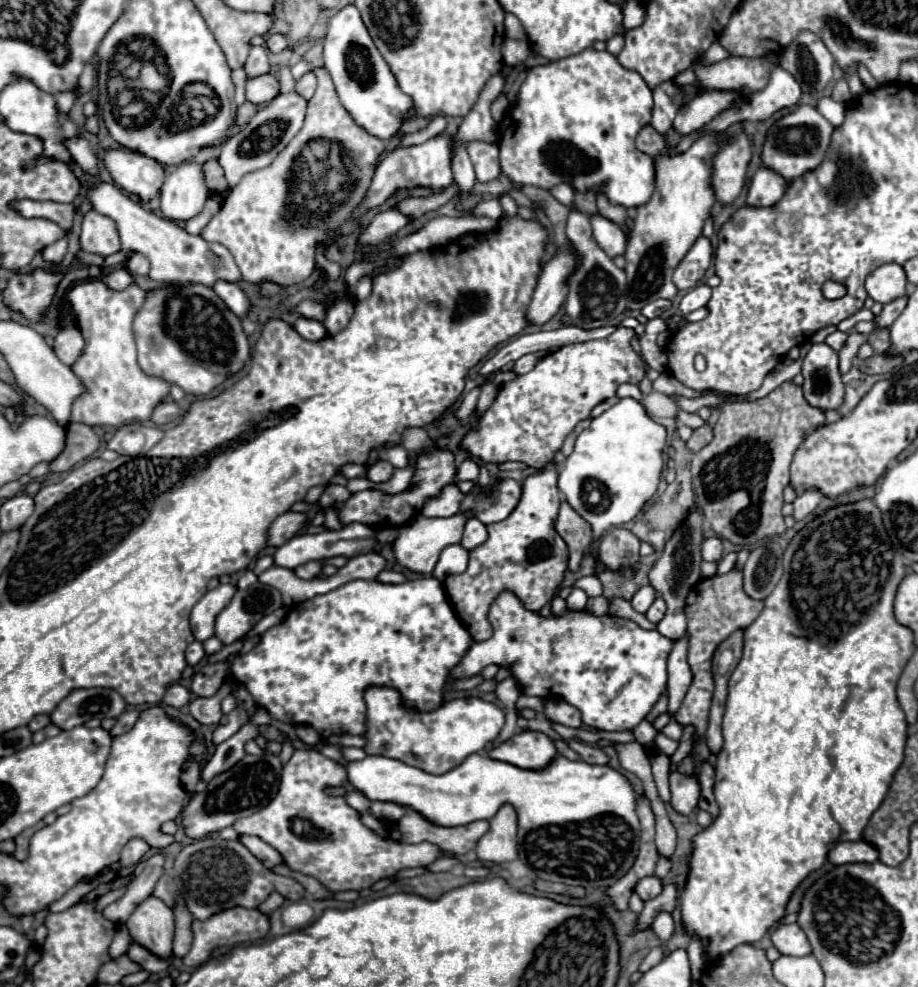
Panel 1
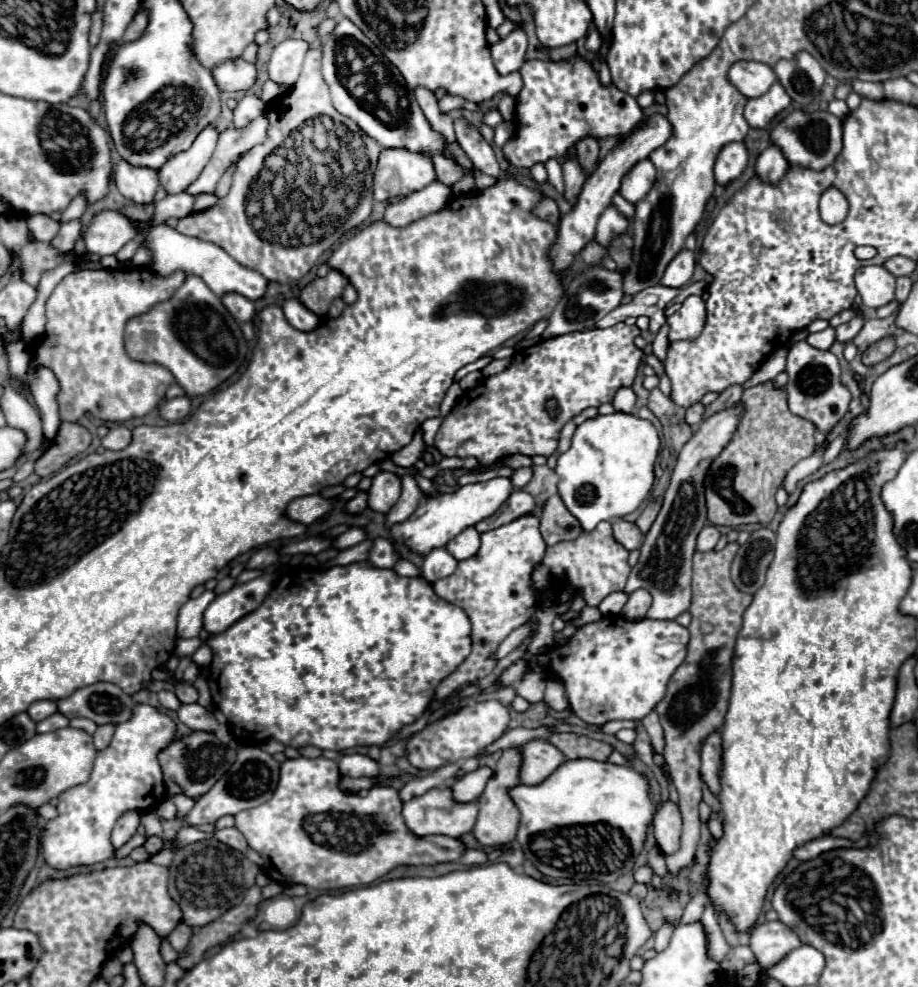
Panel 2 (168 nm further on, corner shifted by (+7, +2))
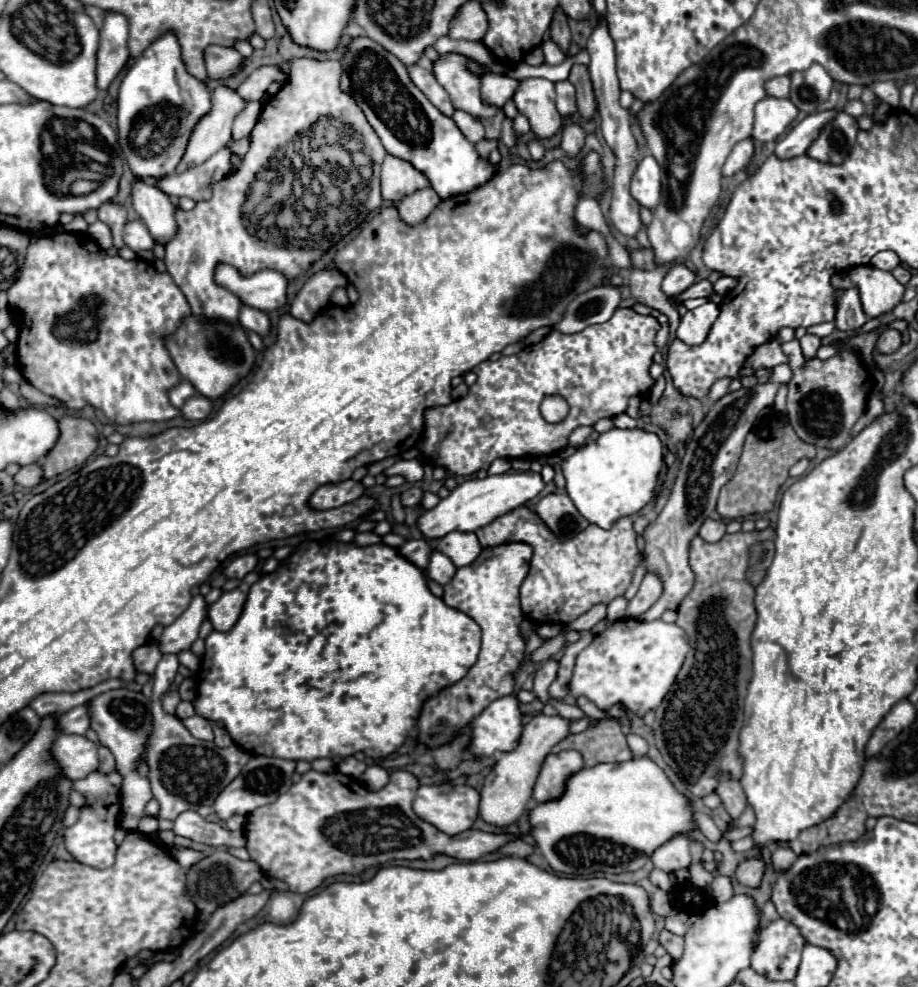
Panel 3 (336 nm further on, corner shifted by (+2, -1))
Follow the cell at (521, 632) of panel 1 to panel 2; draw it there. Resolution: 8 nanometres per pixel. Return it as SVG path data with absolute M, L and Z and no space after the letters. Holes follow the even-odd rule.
M621 615L603 617L597 623L583 625L579 633L563 647L555 647L549 651L549 673L561 677L565 681L565 691L569 705L575 715L579 715L589 725L603 725L611 719L633 719L641 721L647 713L651 713L665 695L665 685L675 669L681 665L687 653L689 631L675 621L663 619L639 619L625 621Z

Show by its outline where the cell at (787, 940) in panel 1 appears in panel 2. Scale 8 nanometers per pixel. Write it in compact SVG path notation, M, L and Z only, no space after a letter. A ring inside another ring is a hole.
M765 921L761 925L755 925L749 939L749 947L763 969L777 965L799 945L799 937L781 921Z

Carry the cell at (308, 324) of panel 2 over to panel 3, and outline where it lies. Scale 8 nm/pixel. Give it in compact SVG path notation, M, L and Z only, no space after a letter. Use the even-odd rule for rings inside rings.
M322 270L314 274L292 300L290 314L302 322L312 322L314 316L330 302L332 290L336 286L346 284L348 284L346 276L338 270Z

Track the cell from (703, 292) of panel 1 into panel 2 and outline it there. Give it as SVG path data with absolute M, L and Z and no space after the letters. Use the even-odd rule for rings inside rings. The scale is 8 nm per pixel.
M687 297L677 313L667 317L669 323L669 339L697 339L707 321L707 307L701 297Z

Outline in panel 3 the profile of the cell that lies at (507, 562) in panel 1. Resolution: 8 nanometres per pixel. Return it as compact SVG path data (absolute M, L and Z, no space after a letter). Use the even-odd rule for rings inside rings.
M506 542L498 546L484 548L480 558L464 568L458 568L456 576L450 584L444 586L442 600L472 616L482 628L482 648L478 654L478 662L470 668L470 672L456 684L444 688L422 706L422 714L418 718L418 742L428 748L436 748L448 742L454 732L468 724L474 716L478 716L490 702L508 696L514 688L512 674L518 670L524 660L524 638L520 632L520 624L524 620L524 612L520 608L520 584L528 576L530 570L532 546L526 542Z

